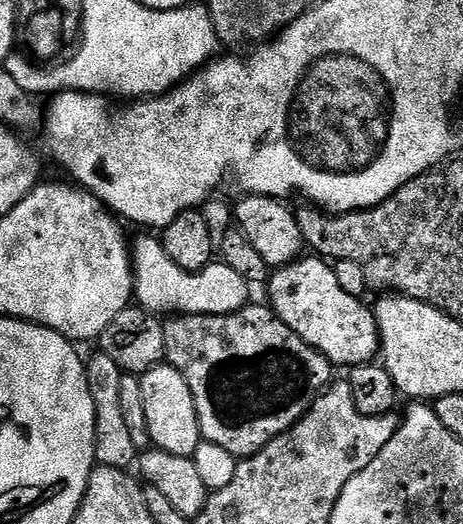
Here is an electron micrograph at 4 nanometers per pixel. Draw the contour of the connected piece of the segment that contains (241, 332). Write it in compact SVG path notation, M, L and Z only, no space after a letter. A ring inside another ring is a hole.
M270 305L242 306L232 314L181 314L163 322L165 358L189 384L197 408L199 437L225 448L235 459L253 456L265 444L281 436L303 419L315 399L331 385L333 367L327 357L314 350L275 315Z

